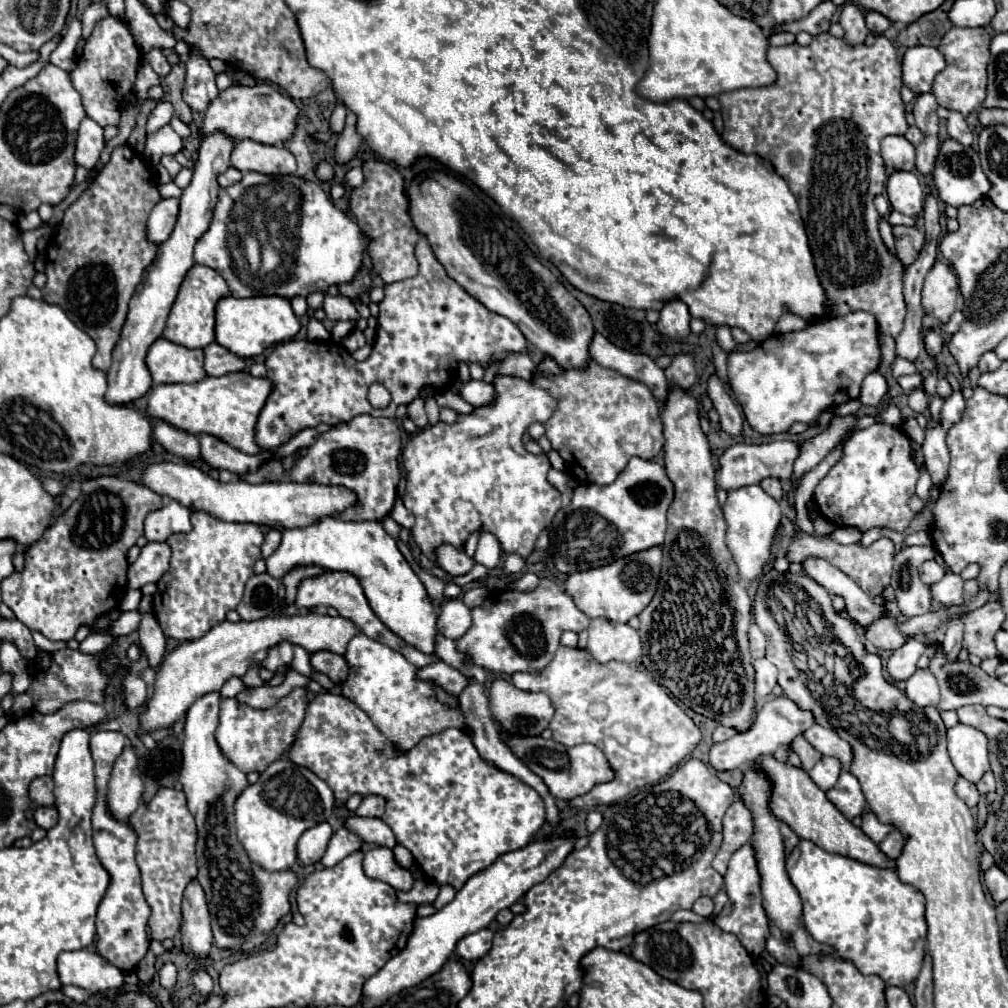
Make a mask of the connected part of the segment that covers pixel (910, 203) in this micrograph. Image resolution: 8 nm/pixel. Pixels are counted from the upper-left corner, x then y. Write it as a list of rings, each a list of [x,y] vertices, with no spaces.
[[[893,172],[887,180],[887,194],[893,210],[899,210],[901,214],[915,216],[923,210],[925,192],[919,178],[913,172]]]

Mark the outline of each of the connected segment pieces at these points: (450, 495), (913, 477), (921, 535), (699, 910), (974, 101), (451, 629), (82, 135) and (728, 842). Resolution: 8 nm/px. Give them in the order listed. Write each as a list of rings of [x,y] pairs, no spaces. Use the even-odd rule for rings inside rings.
[[[495,374],[493,378],[495,398],[491,404],[477,406],[471,414],[459,414],[453,424],[437,422],[415,432],[403,448],[403,470],[407,478],[407,490],[403,494],[405,508],[415,516],[411,534],[421,552],[435,564],[437,548],[451,544],[457,550],[463,548],[467,538],[477,532],[491,532],[505,554],[519,554],[527,558],[537,544],[543,528],[551,524],[551,518],[561,508],[561,494],[547,482],[549,460],[547,456],[529,454],[523,446],[523,434],[533,422],[545,422],[557,410],[557,398],[539,388],[535,380],[523,380],[515,376]]]
[[[875,422],[847,438],[843,444],[843,456],[817,484],[813,502],[817,512],[839,528],[853,526],[861,532],[871,528],[889,528],[903,532],[915,516],[907,502],[915,494],[917,478],[919,470],[907,434],[897,426]]]
[[[919,531],[906,536],[903,546],[928,546],[932,545],[933,540],[931,535],[925,531]]]
[[[701,896],[695,904],[693,904],[693,912],[707,918],[713,914],[713,900],[709,896]]]
[[[951,28],[939,42],[937,50],[945,56],[945,70],[933,80],[933,94],[939,106],[947,110],[957,110],[963,116],[975,112],[983,98],[987,86],[987,62],[989,62],[989,42],[991,36],[985,28]]]
[[[445,600],[437,618],[437,630],[453,640],[459,640],[471,628],[471,610],[459,600]]]
[[[85,118],[79,126],[77,134],[77,144],[75,144],[75,164],[91,170],[97,160],[101,150],[105,148],[103,144],[103,128],[93,122],[91,118]]]
[[[735,800],[729,810],[723,816],[723,844],[717,852],[717,856],[713,858],[713,868],[725,876],[727,872],[727,864],[731,854],[743,846],[745,842],[751,840],[755,832],[755,822],[753,822],[753,814],[751,810],[743,804],[743,800]]]

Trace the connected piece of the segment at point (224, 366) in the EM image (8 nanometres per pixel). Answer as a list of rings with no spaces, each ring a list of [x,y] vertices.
[[[213,342],[205,348],[205,372],[207,376],[223,376],[247,368],[247,360],[235,356],[221,344]]]

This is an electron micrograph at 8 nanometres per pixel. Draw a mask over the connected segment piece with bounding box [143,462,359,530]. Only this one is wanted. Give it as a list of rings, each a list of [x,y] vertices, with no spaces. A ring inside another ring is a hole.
[[[161,462],[143,472],[143,484],[161,496],[169,496],[179,504],[195,510],[209,512],[225,522],[253,522],[271,528],[305,528],[319,522],[323,516],[341,514],[351,506],[357,506],[357,494],[345,486],[323,486],[311,482],[263,482],[249,484],[243,480],[231,480],[227,484],[213,480],[203,470],[185,464]]]

